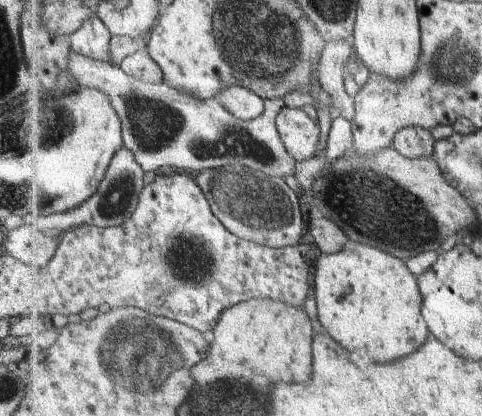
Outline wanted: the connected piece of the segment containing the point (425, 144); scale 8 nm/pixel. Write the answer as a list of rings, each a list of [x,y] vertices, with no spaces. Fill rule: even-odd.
[[[413,126],[401,129],[394,139],[394,147],[411,159],[433,157],[437,140],[433,139],[429,129]]]

